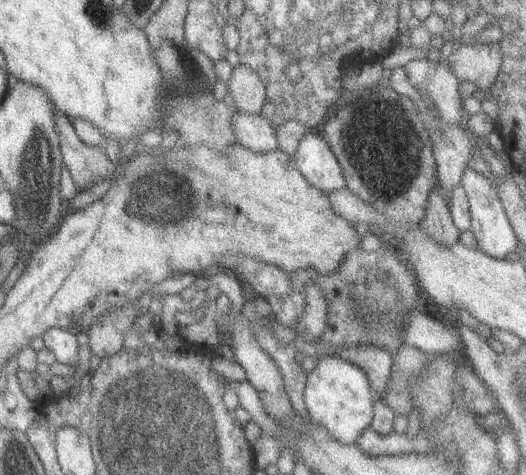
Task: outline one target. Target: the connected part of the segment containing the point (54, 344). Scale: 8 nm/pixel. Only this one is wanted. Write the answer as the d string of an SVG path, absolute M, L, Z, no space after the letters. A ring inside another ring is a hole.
M51 327L40 337L43 340L43 348L53 355L55 362L75 367L78 362L78 344L75 335L63 329Z

